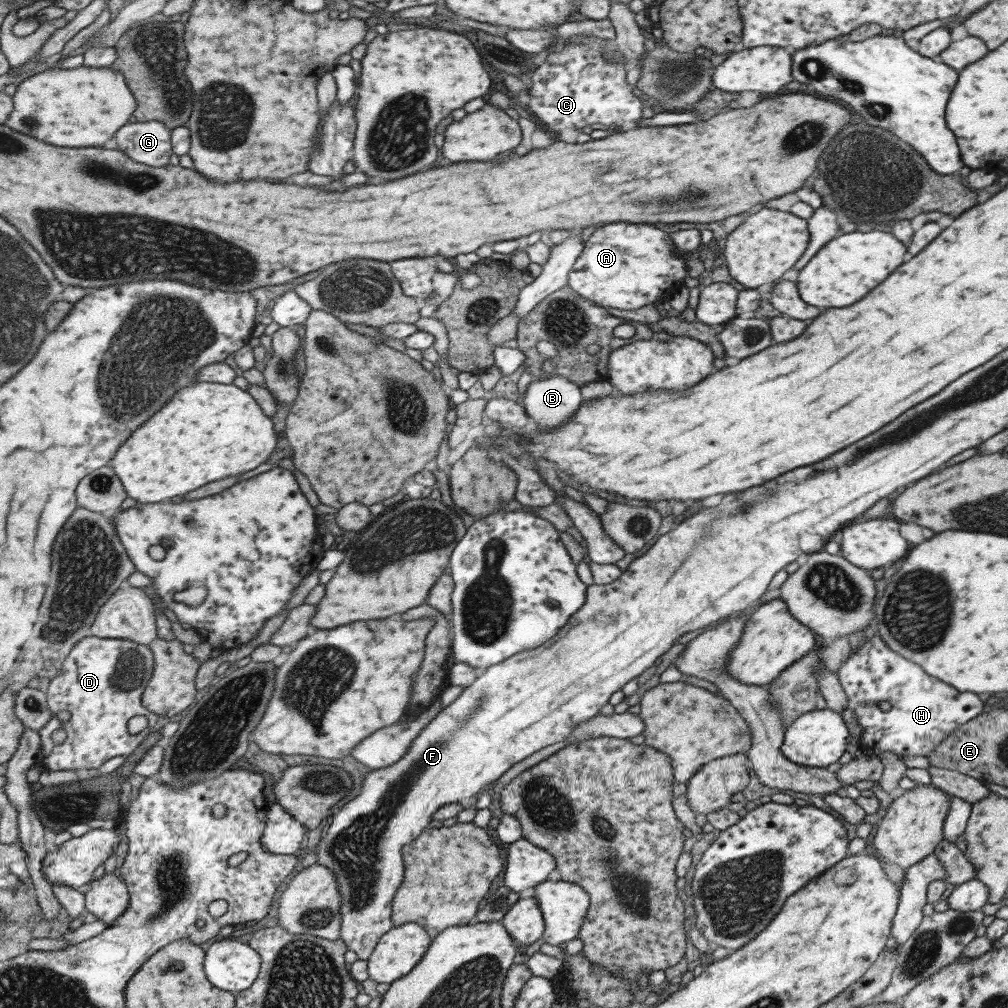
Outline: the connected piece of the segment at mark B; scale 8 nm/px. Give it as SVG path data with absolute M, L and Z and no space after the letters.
M559 375L533 378L519 400L539 428L555 428L569 420L581 404L579 387Z

